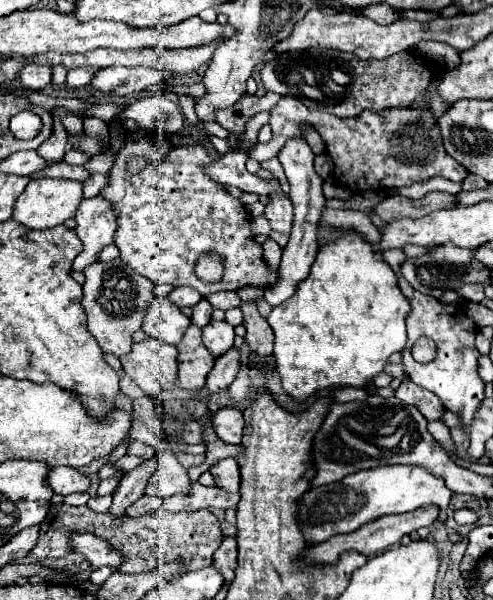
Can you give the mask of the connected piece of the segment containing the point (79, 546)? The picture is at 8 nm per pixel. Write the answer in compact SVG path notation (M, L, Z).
M73 534L71 540L73 540L73 550L87 556L87 560L91 562L93 568L109 566L113 572L117 572L125 560L121 552L117 552L109 542L97 538L97 536Z

